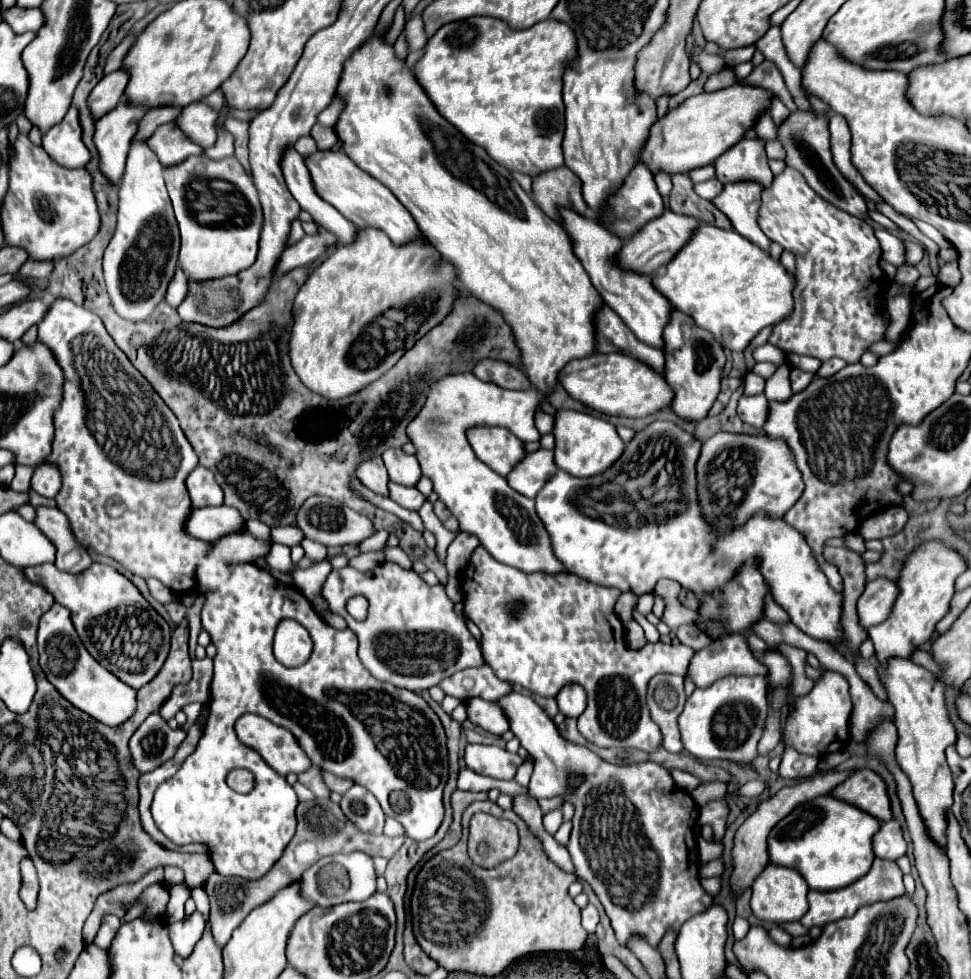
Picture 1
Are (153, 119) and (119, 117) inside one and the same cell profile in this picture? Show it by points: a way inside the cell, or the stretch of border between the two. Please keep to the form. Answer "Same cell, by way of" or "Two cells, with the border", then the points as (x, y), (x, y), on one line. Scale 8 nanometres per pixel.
Two cells, with the border (134, 140), (139, 128), (139, 123), (141, 122), (141, 119), (143, 119), (143, 117), (145, 117), (145, 115), (150, 111), (150, 108)

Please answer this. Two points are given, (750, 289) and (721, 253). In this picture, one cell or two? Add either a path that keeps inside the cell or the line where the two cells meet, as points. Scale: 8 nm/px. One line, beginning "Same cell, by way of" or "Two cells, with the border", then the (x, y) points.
Same cell, by way of (757, 287)

